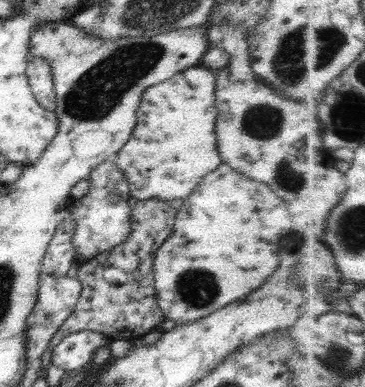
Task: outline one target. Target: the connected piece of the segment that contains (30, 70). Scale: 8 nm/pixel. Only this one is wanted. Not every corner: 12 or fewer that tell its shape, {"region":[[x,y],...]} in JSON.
{"region":[[30,57],[28,84],[39,105],[55,111],[49,62]]}

